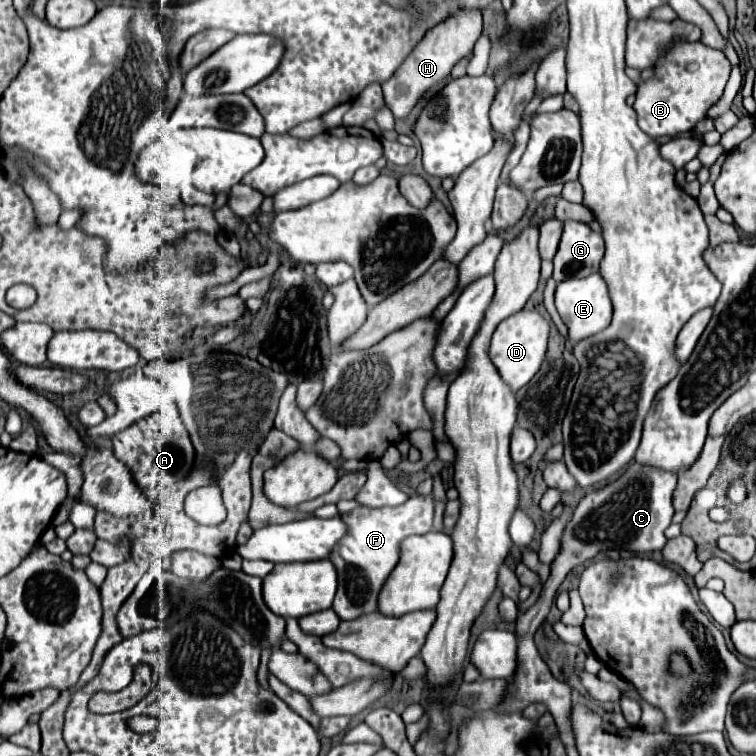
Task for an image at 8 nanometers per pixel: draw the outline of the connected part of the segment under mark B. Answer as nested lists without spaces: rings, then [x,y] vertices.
[[[696,41],[696,43],[676,43],[666,53],[666,57],[662,57],[656,63],[656,75],[638,85],[638,93],[636,93],[636,101],[634,101],[634,111],[638,115],[638,127],[654,139],[676,137],[676,135],[688,133],[700,119],[706,117],[708,109],[722,99],[728,77],[730,77],[730,61],[724,57],[722,51],[710,49],[710,47],[702,45],[700,41]]]

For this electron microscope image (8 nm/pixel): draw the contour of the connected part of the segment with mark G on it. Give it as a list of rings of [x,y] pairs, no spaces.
[[[566,219],[562,225],[564,231],[554,257],[552,279],[560,283],[572,277],[588,277],[590,273],[596,273],[604,257],[602,235],[582,221]]]

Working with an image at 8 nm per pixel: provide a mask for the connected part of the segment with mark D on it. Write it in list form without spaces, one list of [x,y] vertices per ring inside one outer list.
[[[522,309],[510,317],[506,317],[494,331],[492,343],[490,343],[490,359],[494,361],[500,377],[510,385],[510,389],[518,391],[524,387],[540,369],[544,357],[546,357],[546,345],[550,335],[550,323],[538,313],[530,309]]]

